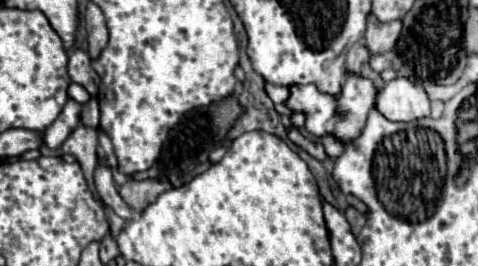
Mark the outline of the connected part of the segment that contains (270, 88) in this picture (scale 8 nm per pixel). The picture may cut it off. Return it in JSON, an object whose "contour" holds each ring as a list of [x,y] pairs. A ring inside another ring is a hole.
{"contour":[[[265,82],[265,89],[274,104],[282,104],[290,94],[287,86],[274,86]]]}

